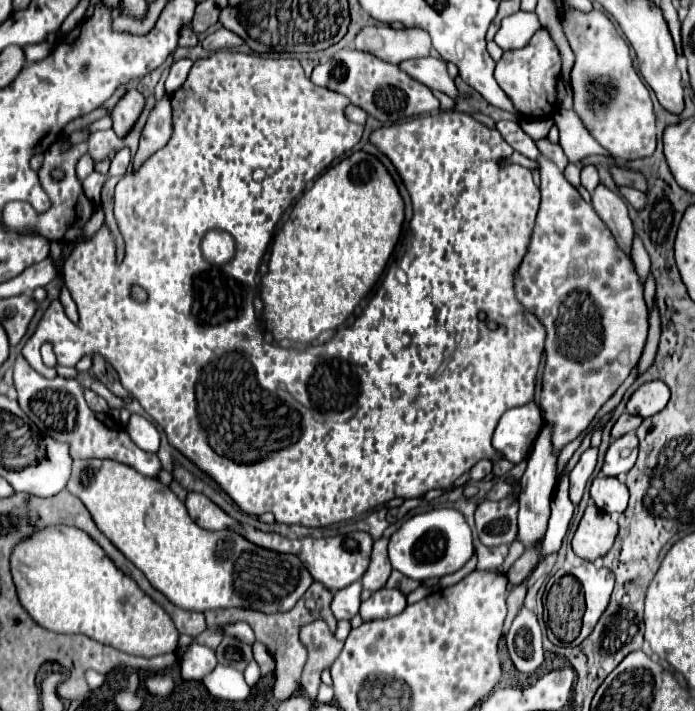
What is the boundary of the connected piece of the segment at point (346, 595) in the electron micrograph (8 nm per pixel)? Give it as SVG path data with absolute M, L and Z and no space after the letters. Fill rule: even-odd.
M353 582L351 586L335 592L333 602L331 602L331 610L337 620L351 620L359 612L361 590L363 590L361 582Z

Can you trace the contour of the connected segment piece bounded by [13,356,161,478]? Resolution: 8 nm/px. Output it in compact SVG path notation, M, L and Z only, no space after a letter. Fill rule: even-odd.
M17 356L15 368L13 368L15 388L17 388L17 402L21 410L29 416L29 420L41 430L41 434L55 438L57 442L69 444L69 454L73 460L77 458L109 458L115 462L121 462L125 466L131 466L139 474L147 478L159 478L161 462L155 454L159 450L159 432L157 428L147 422L143 416L133 414L127 432L119 428L109 414L97 414L89 410L83 388L75 378L61 378L55 376L55 380L47 380L39 376L29 362L23 356ZM131 436L131 438L129 438ZM137 444L137 446L135 446Z

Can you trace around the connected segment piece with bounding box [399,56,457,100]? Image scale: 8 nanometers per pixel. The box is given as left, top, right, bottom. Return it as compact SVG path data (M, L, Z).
M415 58L415 60L409 60L409 62L401 62L399 68L403 72L407 72L411 78L419 80L421 84L425 84L427 88L431 90L439 90L447 96L451 96L453 100L457 98L457 88L455 88L455 82L449 78L447 74L447 66L443 60L439 58Z

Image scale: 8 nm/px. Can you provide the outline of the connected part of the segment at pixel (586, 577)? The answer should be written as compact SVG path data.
M583 562L581 566L571 568L569 574L573 574L581 582L585 592L587 624L595 626L599 616L607 608L609 596L613 592L613 584L615 584L613 572L607 568L595 568L591 562Z

